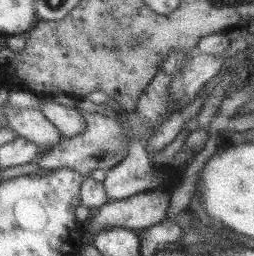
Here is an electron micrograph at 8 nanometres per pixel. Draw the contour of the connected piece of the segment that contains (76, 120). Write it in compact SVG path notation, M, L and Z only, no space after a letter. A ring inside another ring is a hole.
M40 95L41 113L61 132L63 136L79 135L85 128L85 118L77 107L58 104L50 96Z

